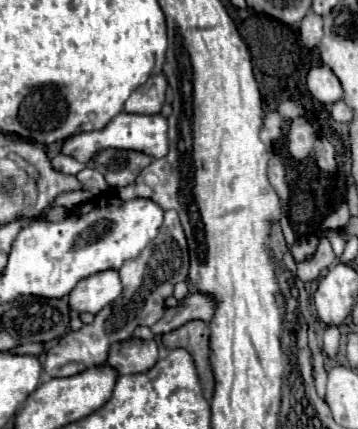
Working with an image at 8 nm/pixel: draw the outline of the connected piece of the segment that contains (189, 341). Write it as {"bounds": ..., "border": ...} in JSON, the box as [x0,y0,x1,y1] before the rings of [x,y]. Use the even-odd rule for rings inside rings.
{"bounds":[162,320,214,400],"border":[[[192,320],[186,326],[180,326],[178,330],[172,330],[170,334],[162,336],[162,344],[166,348],[184,348],[194,358],[200,384],[204,390],[204,398],[210,400],[214,394],[214,376],[210,368],[210,330],[208,324],[202,320]]]}

